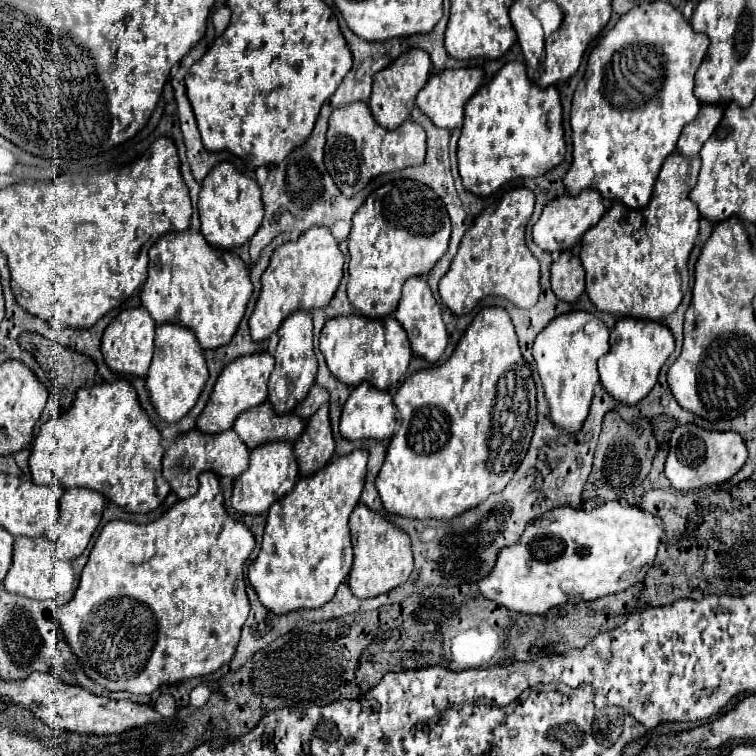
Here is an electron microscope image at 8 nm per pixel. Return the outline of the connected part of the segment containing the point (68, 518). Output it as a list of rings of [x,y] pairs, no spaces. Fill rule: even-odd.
[[[82,487],[66,489],[60,499],[60,517],[40,537],[48,537],[53,543],[56,541],[56,555],[60,559],[76,559],[88,547],[90,537],[100,523],[102,509],[104,509],[104,497],[100,493]]]

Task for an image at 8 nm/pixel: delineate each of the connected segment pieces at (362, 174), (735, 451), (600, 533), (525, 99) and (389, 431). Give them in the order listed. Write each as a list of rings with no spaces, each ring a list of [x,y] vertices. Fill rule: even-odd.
[[[362,101],[338,107],[330,115],[324,163],[334,183],[346,197],[356,195],[370,183],[370,179],[382,173],[390,173],[390,171],[398,171],[398,169],[424,163],[424,155],[426,155],[426,133],[418,123],[410,119],[404,121],[396,129],[384,129],[372,119],[368,105]]]
[[[692,423],[678,425],[672,431],[668,445],[670,445],[670,451],[666,457],[666,477],[680,491],[690,491],[690,489],[706,487],[706,485],[724,483],[746,463],[746,457],[748,457],[744,439],[738,433],[704,431]]]
[[[608,501],[592,511],[556,507],[528,523],[516,545],[498,551],[492,573],[478,581],[478,589],[484,599],[528,615],[544,615],[564,603],[596,601],[642,581],[656,557],[660,537],[658,517],[620,501]]]
[[[506,63],[464,107],[458,171],[464,187],[474,195],[490,195],[512,179],[542,175],[560,165],[564,153],[566,141],[560,95],[554,87],[536,87],[528,79],[524,63]]]
[[[360,383],[352,389],[340,419],[340,433],[344,439],[390,439],[398,429],[398,409],[390,393],[372,387],[370,383]]]

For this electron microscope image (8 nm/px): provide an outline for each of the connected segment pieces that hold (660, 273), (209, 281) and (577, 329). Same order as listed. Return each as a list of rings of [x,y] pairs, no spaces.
[[[678,152],[671,154],[662,165],[650,203],[644,209],[632,211],[620,201],[614,201],[612,207],[602,215],[598,225],[584,233],[580,259],[586,271],[586,293],[598,311],[614,315],[636,315],[654,321],[662,321],[666,315],[676,311],[684,297],[684,291],[688,289],[688,255],[698,237],[700,213],[696,203],[688,197],[688,193],[696,185],[698,171],[700,157],[686,157]]]
[[[200,231],[168,233],[158,239],[148,251],[148,279],[140,289],[142,305],[148,309],[152,319],[160,323],[178,323],[194,331],[202,349],[216,349],[226,345],[238,329],[238,323],[244,317],[248,299],[252,295],[252,281],[248,277],[248,265],[232,251],[220,251],[204,239]]]
[[[572,311],[560,315],[540,331],[534,343],[534,361],[544,385],[546,399],[550,403],[550,417],[558,427],[574,433],[582,427],[588,417],[594,385],[598,383],[596,361],[608,353],[610,330],[594,314],[586,311]]]

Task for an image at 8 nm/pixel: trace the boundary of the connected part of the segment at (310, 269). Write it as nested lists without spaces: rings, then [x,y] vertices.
[[[312,227],[296,241],[280,245],[272,253],[270,265],[262,275],[262,289],[248,323],[252,339],[268,339],[272,333],[278,331],[280,323],[294,311],[312,311],[318,307],[326,307],[342,281],[342,265],[344,255],[338,249],[338,241],[326,227]]]

